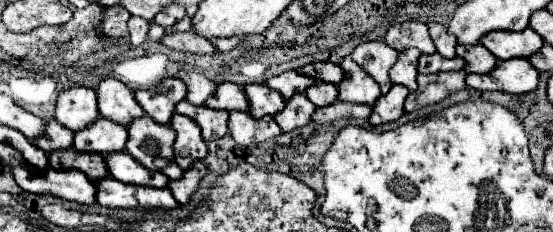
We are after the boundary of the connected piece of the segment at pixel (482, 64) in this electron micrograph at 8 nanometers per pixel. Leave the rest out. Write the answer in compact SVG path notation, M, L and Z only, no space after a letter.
M481 44L473 46L473 48L465 48L465 46L457 46L457 56L461 56L467 62L467 72L477 72L477 74L487 74L497 66L497 58Z

